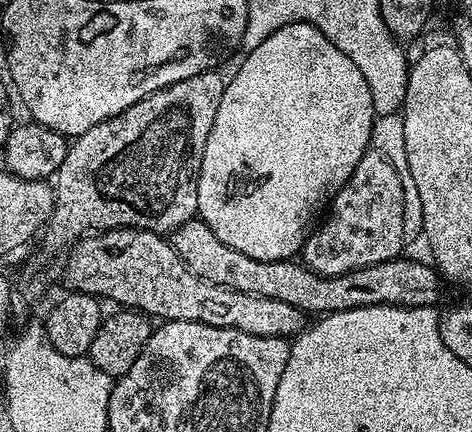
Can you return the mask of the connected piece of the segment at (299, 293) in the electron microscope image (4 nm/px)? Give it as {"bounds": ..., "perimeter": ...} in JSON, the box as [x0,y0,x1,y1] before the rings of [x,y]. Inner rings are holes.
{"bounds":[171,219,442,314],"perimeter":[[[201,219],[188,220],[171,234],[173,249],[179,254],[181,261],[199,278],[207,278],[207,282],[215,282],[219,286],[227,286],[231,290],[243,290],[243,294],[255,294],[263,298],[275,298],[279,302],[287,302],[306,314],[341,313],[343,310],[355,310],[359,306],[375,306],[376,304],[401,304],[405,308],[427,308],[436,305],[441,296],[442,277],[432,263],[424,264],[421,260],[405,260],[398,258],[379,262],[375,266],[367,266],[359,270],[351,270],[338,276],[324,276],[306,268],[304,263],[296,259],[260,260],[247,258],[247,254],[239,254],[239,250],[231,250],[227,242],[219,242],[211,230]]]}

